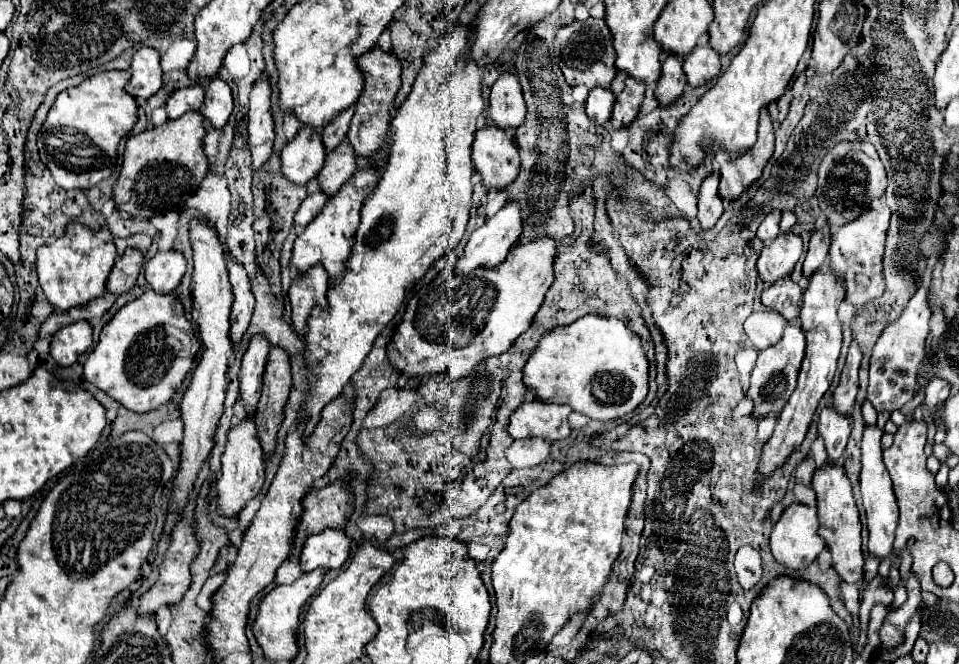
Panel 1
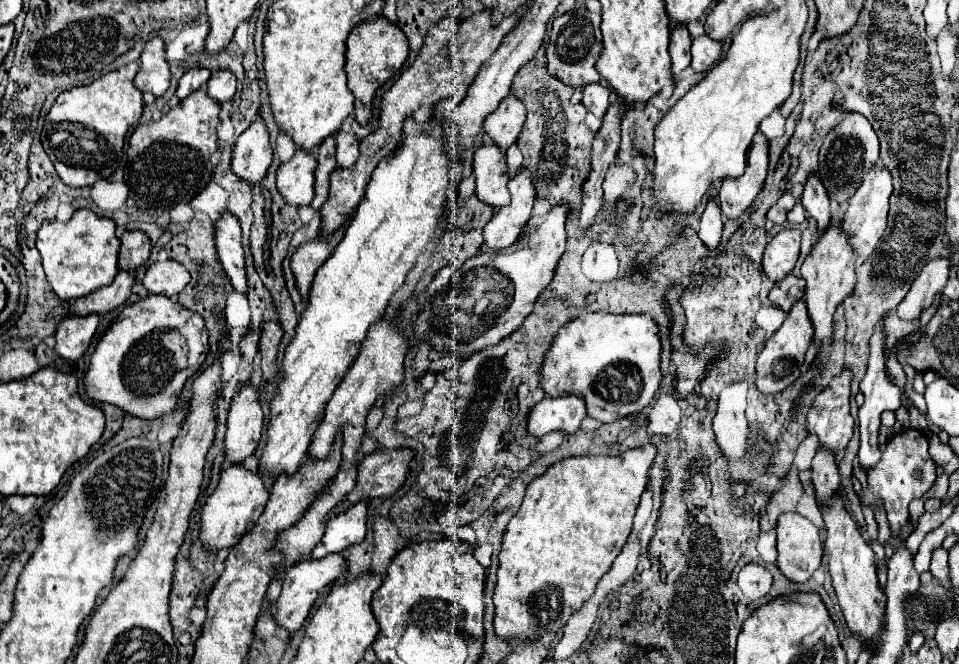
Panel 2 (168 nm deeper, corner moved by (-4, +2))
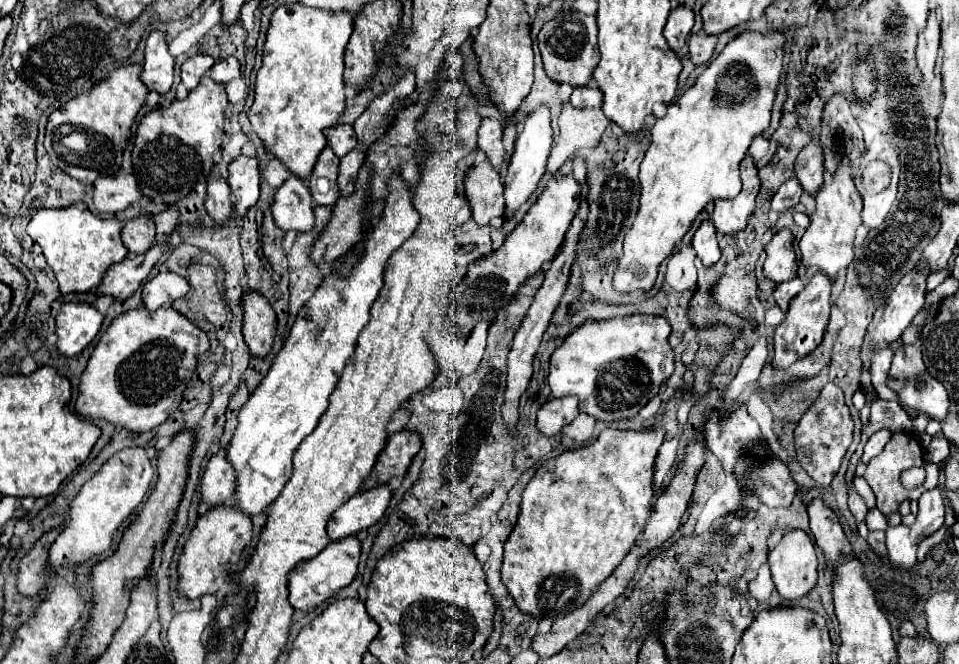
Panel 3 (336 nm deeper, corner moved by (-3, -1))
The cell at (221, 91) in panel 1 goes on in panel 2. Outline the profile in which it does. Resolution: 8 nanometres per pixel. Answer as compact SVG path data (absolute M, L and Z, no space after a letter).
M217 70L217 72L213 72L213 76L207 82L207 94L213 100L223 104L225 100L233 98L233 94L235 94L235 82L237 82L235 74L231 74L229 70Z

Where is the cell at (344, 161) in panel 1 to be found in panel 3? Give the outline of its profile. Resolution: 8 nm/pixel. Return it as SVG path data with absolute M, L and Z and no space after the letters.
M338 123L330 129L326 129L326 139L328 139L328 147L342 159L344 155L348 155L354 147L356 147L356 135L352 125L344 125Z

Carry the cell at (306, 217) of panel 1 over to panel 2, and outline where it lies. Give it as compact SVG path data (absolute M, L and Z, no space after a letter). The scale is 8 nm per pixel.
M329 136L319 146L319 156L317 156L317 168L315 168L315 200L311 202L311 206L315 210L319 210L323 206L323 202L327 200L327 194L329 194L329 174L335 168L337 168L337 160L335 160L335 138Z

